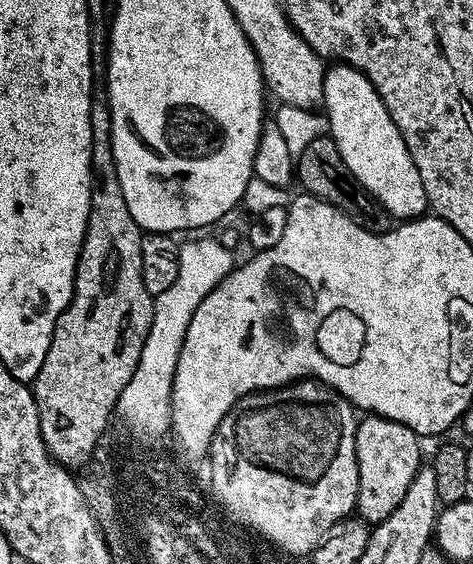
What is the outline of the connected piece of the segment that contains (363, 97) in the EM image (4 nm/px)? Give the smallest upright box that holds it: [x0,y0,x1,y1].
[324,65,428,215]

